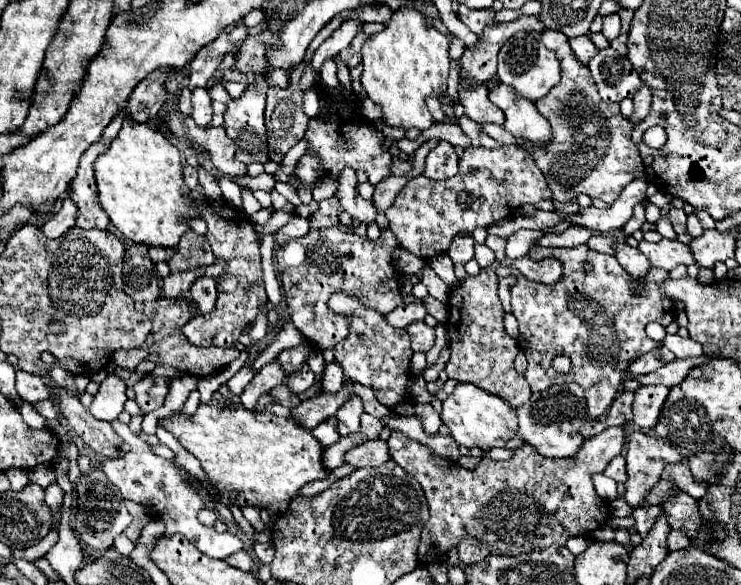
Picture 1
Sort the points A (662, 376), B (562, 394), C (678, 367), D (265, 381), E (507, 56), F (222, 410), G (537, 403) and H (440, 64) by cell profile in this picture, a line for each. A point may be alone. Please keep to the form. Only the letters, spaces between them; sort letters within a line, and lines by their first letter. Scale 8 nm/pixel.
A C
B G
D
E
F
H

